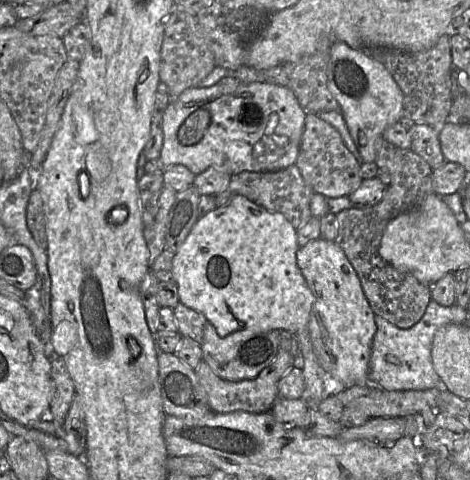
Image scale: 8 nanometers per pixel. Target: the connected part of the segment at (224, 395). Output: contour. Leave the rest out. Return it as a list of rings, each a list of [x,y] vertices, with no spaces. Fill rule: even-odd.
[[[279,349],[273,362],[264,368],[257,377],[242,381],[228,381],[216,375],[210,366],[201,361],[194,369],[197,378],[203,387],[208,400],[208,405],[213,412],[229,413],[244,411],[249,413],[271,412],[272,407],[279,396],[279,380],[294,367],[295,357],[286,350]]]

